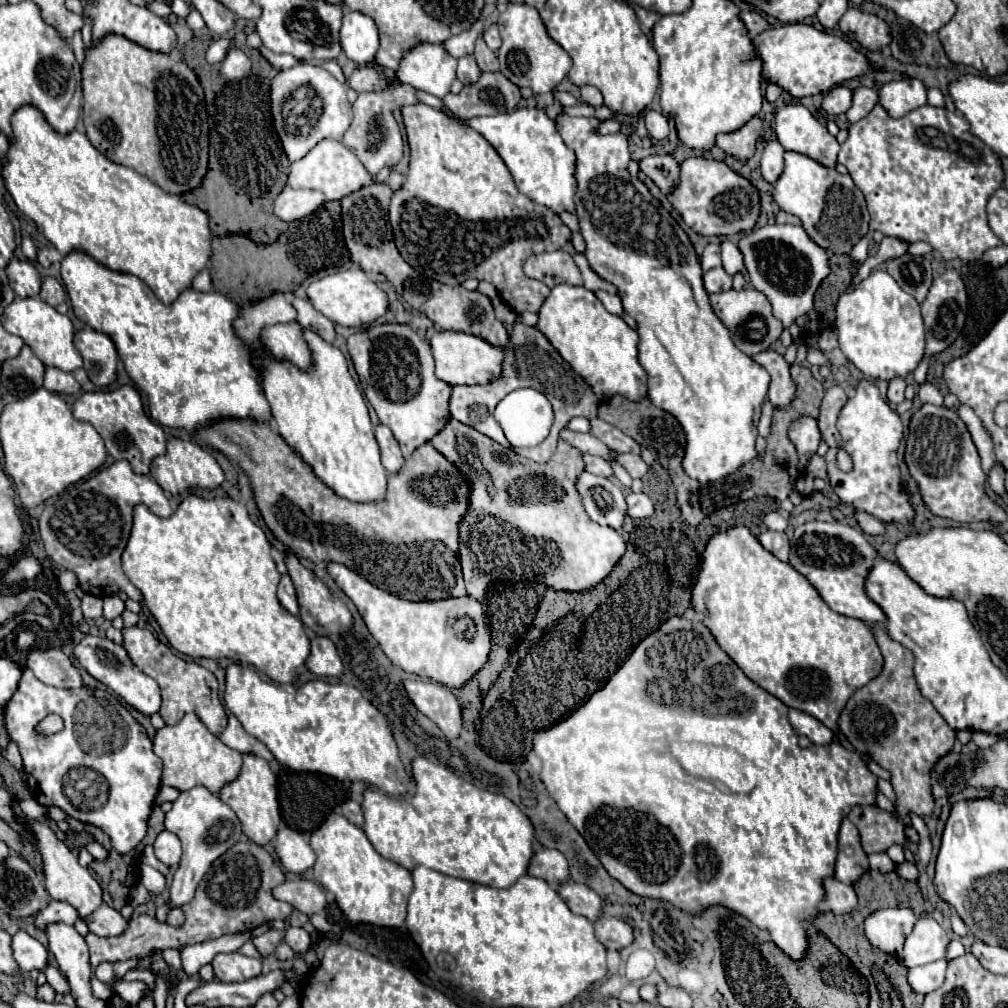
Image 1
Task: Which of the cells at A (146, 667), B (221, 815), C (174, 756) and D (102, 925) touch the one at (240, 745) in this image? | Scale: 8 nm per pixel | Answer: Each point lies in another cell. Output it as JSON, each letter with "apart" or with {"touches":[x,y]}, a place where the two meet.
{"A":{"touches":[225,725]},"B":"apart","C":{"touches":[228,746]},"D":"apart"}

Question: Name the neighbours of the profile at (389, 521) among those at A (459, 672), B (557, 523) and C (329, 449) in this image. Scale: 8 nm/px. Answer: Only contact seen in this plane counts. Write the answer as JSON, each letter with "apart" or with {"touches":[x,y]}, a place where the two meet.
{"A":{"touches":[387,590]},"B":{"touches":[466,512]},"C":{"touches":[323,482]}}

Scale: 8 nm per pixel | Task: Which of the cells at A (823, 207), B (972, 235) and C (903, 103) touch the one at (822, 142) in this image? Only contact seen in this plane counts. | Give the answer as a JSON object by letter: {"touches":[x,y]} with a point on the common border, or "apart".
{"A":{"touches":[810,158]},"B":{"touches":[838,152]},"C":"apart"}

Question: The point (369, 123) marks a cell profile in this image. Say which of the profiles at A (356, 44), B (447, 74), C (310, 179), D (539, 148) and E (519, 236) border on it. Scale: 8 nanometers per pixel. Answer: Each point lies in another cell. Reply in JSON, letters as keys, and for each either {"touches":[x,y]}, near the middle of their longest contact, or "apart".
{"A":"apart","B":{"touches":[408,84]},"C":{"touches":[357,158]},"D":{"touches":[418,96]},"E":{"touches":[409,105]}}

